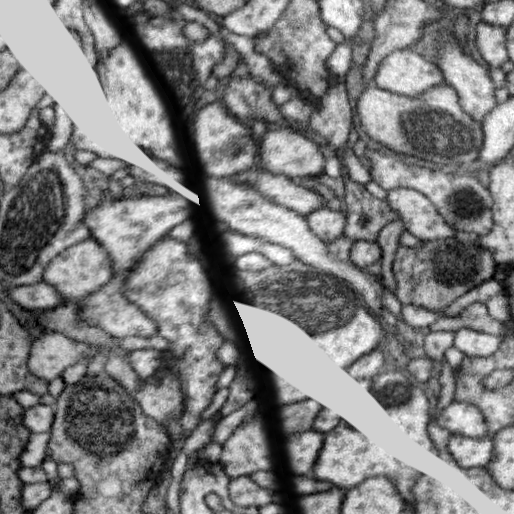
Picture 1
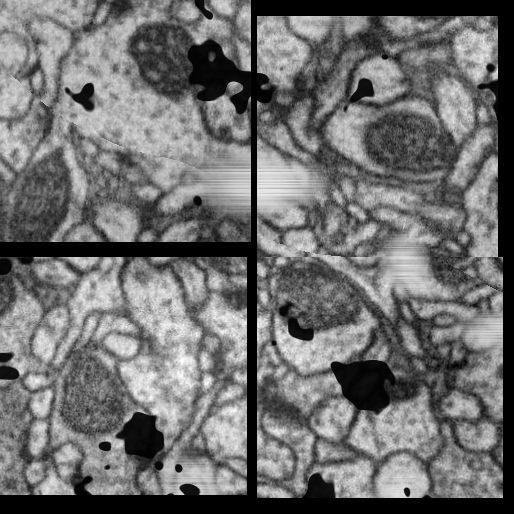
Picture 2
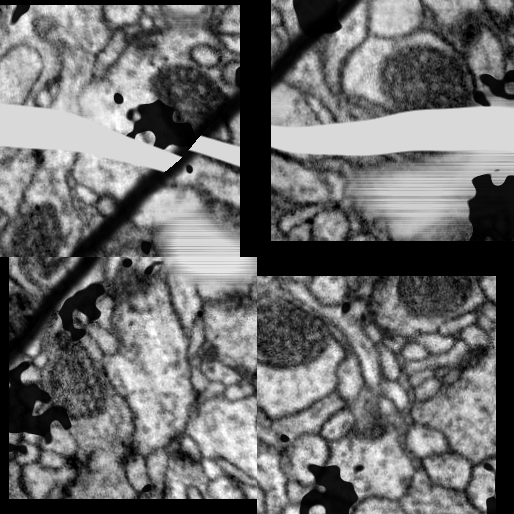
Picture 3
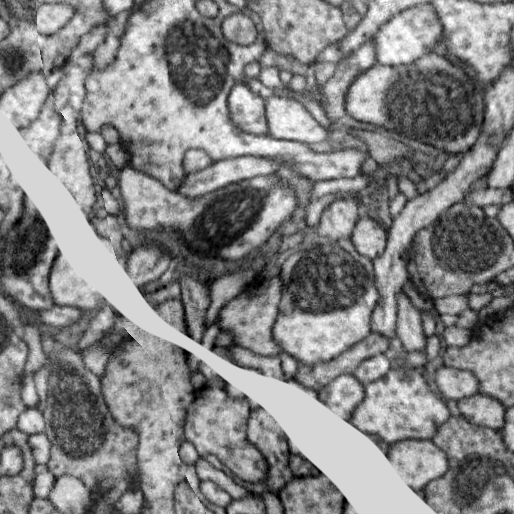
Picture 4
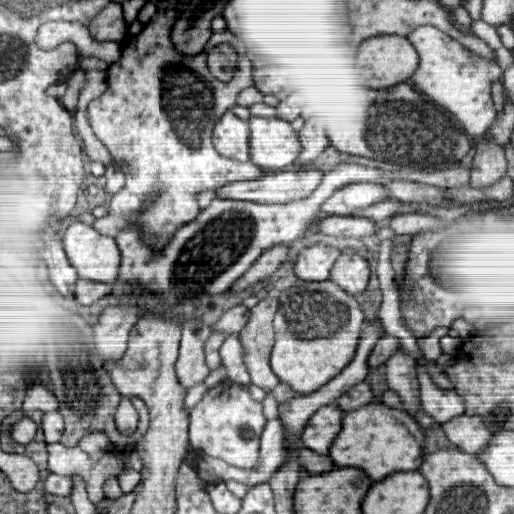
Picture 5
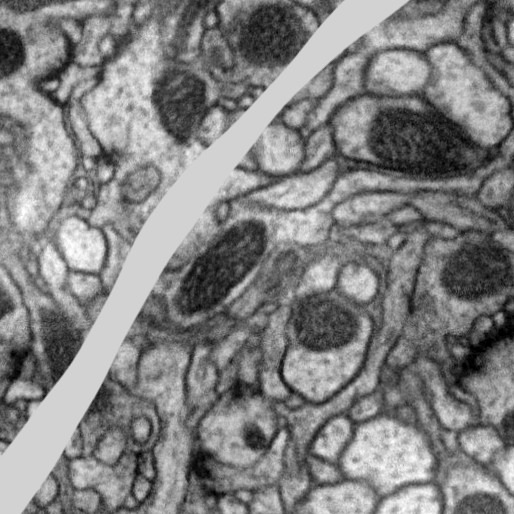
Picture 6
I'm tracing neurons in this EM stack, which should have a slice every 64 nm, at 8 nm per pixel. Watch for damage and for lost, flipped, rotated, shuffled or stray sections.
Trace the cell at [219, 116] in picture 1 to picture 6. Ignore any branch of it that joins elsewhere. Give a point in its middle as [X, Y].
[211, 128]

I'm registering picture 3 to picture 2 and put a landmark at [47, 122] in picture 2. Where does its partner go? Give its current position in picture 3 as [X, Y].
[37, 165]

